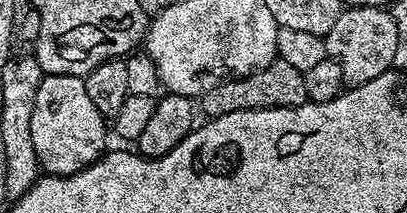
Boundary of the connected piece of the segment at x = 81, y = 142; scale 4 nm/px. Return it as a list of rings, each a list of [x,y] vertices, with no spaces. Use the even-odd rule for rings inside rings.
[[[45,75],[35,91],[35,111],[31,111],[31,143],[35,143],[37,164],[46,174],[66,177],[86,169],[106,152],[107,118],[87,96],[84,77]]]

